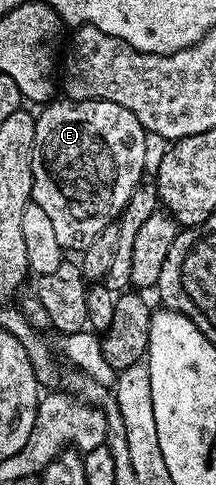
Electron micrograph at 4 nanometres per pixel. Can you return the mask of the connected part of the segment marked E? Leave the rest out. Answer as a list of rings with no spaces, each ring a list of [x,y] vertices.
[[[53,100],[44,107],[42,114],[36,115],[35,140],[33,141],[32,202],[39,204],[47,212],[55,227],[55,237],[66,251],[84,250],[103,228],[114,225],[121,217],[121,210],[131,200],[131,192],[142,181],[146,173],[144,166],[144,140],[146,130],[139,124],[135,112],[127,112],[119,104],[107,100]]]

